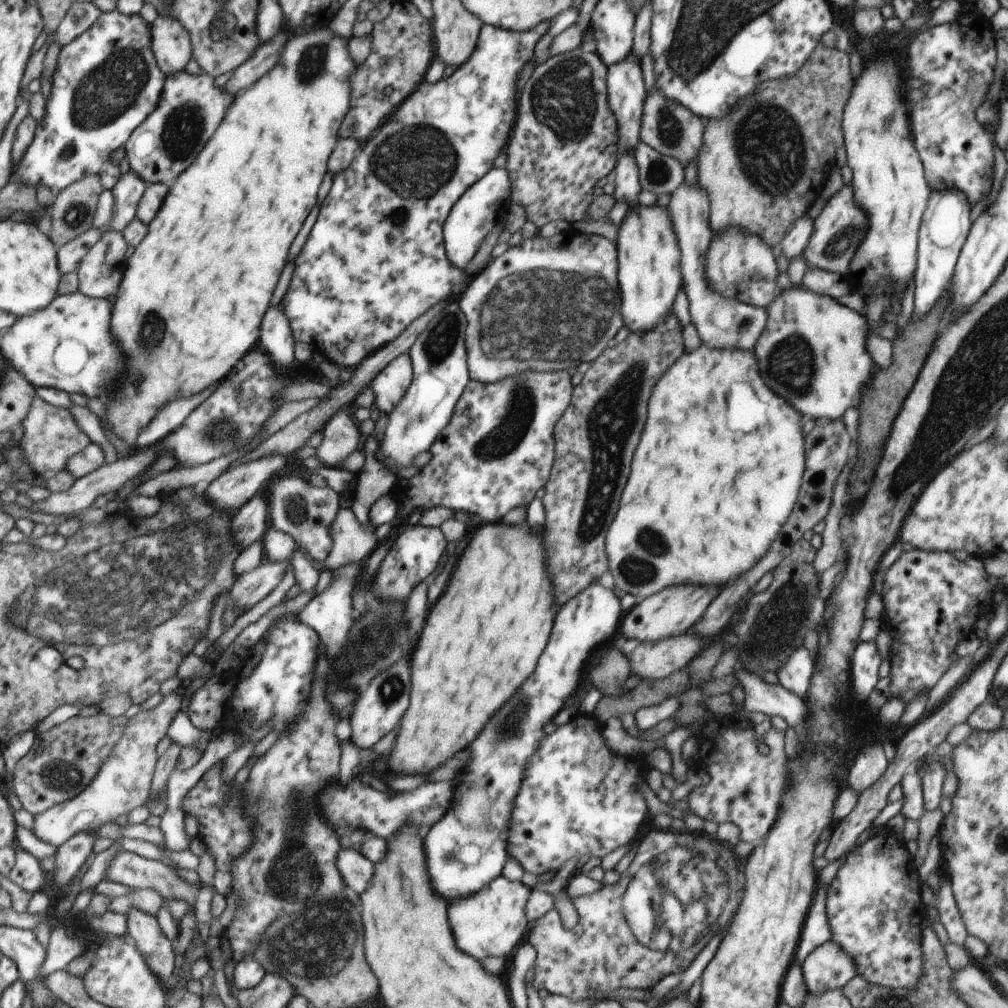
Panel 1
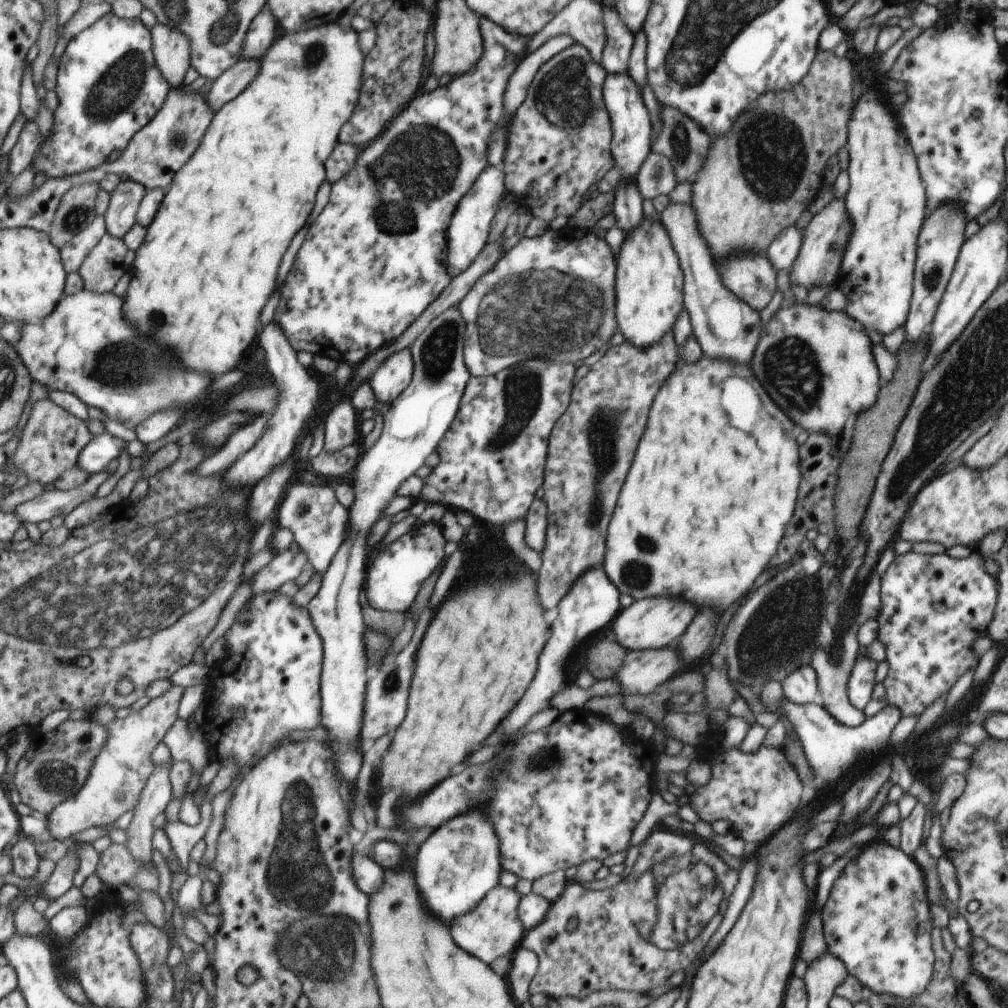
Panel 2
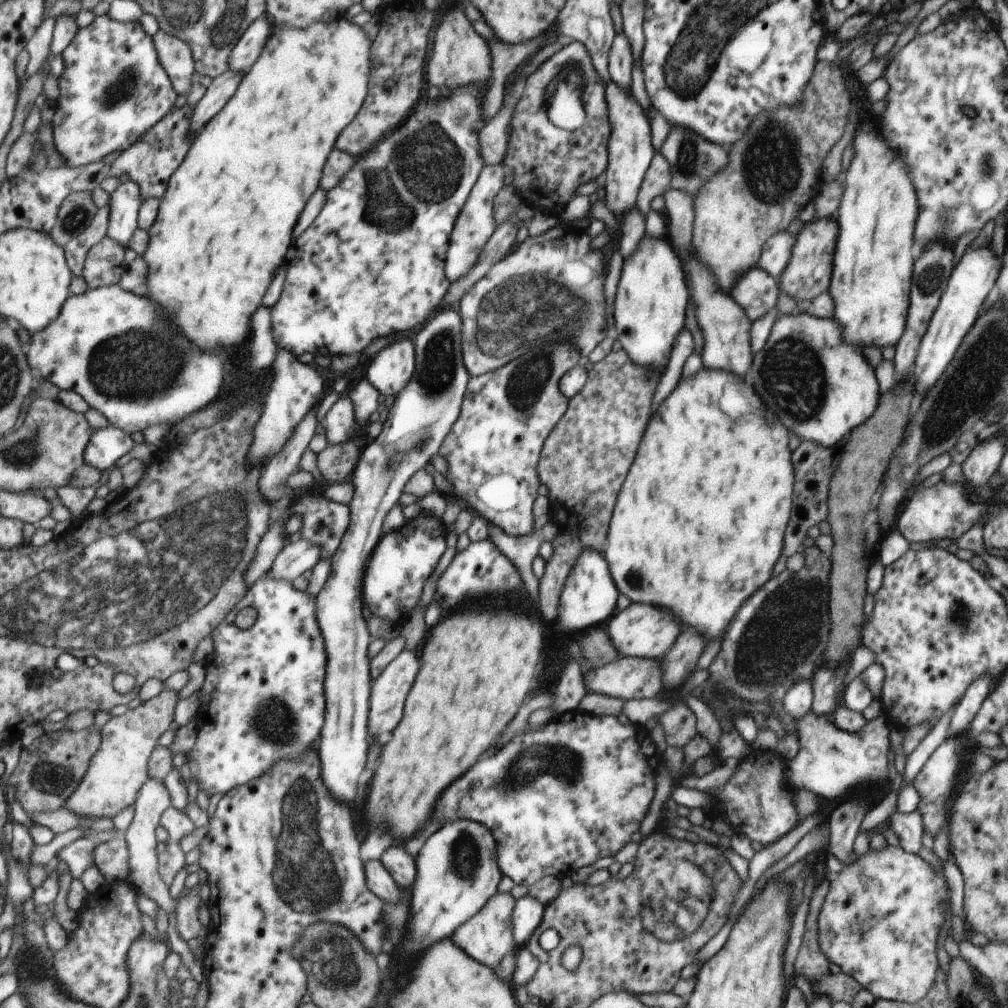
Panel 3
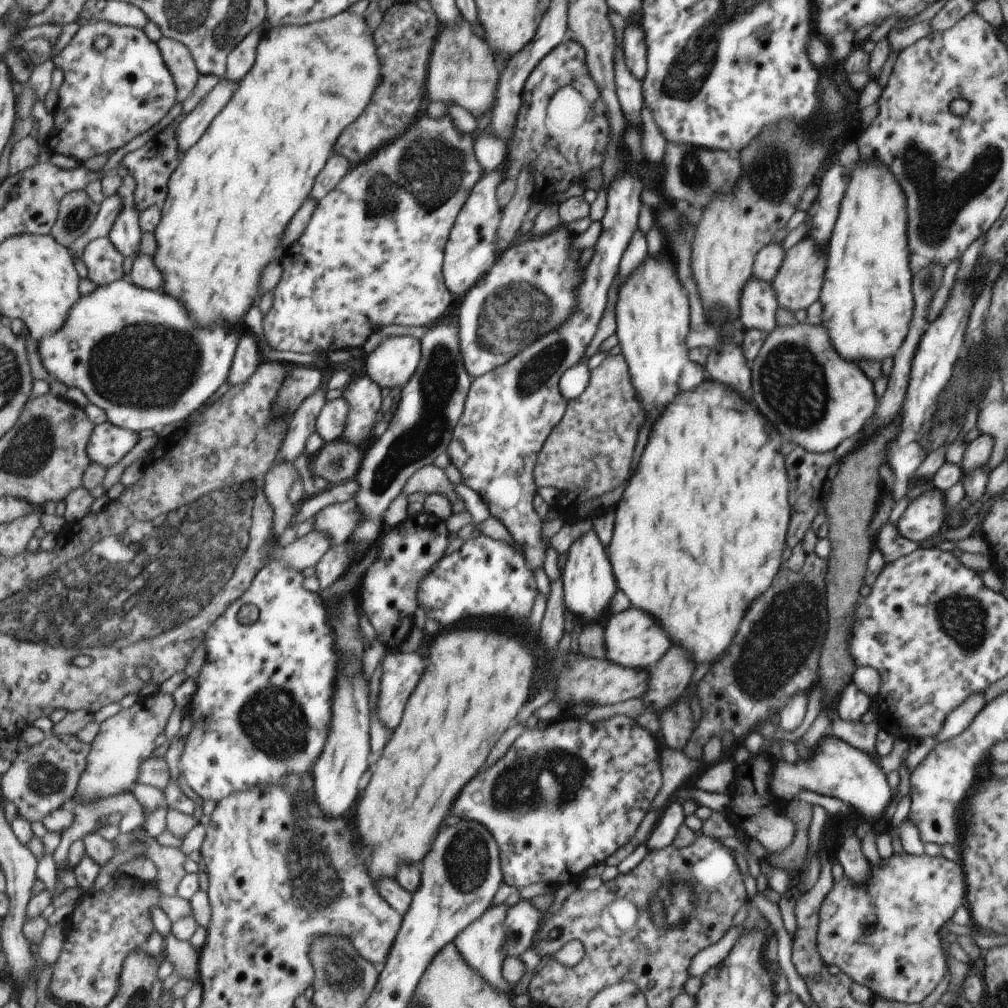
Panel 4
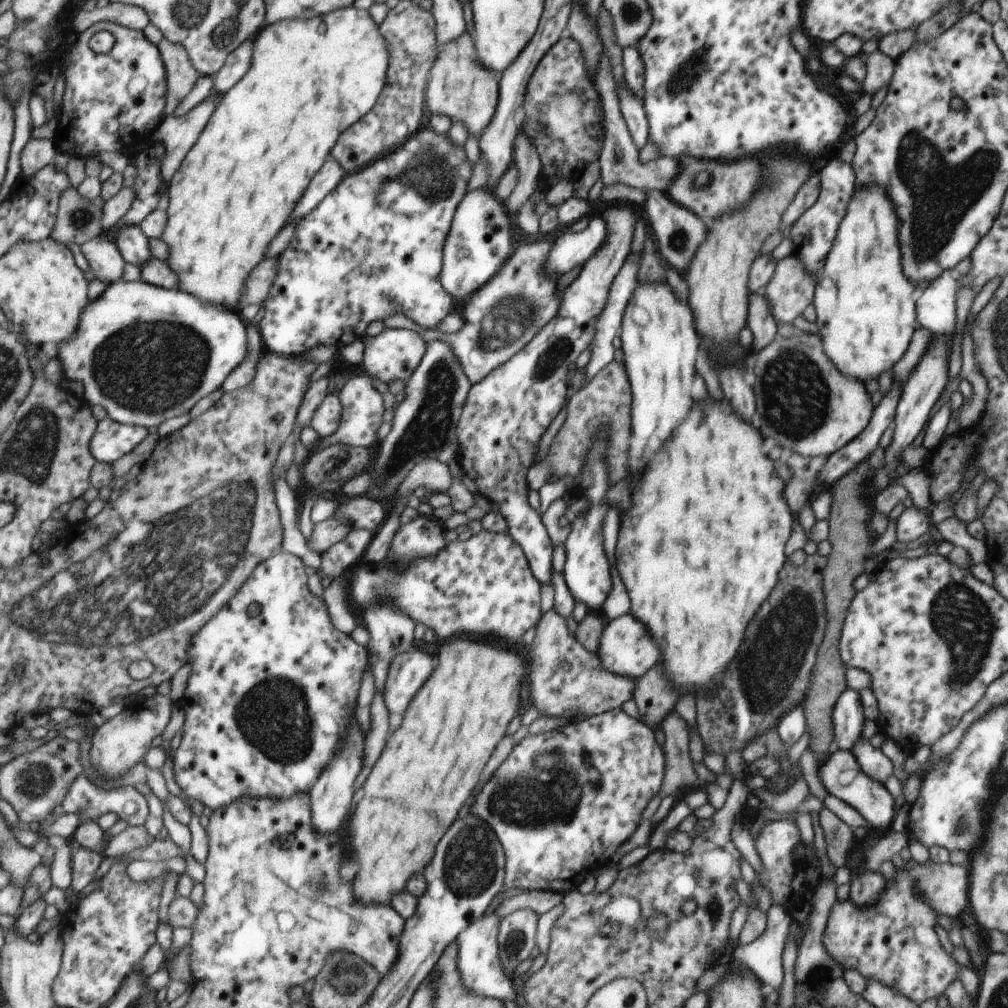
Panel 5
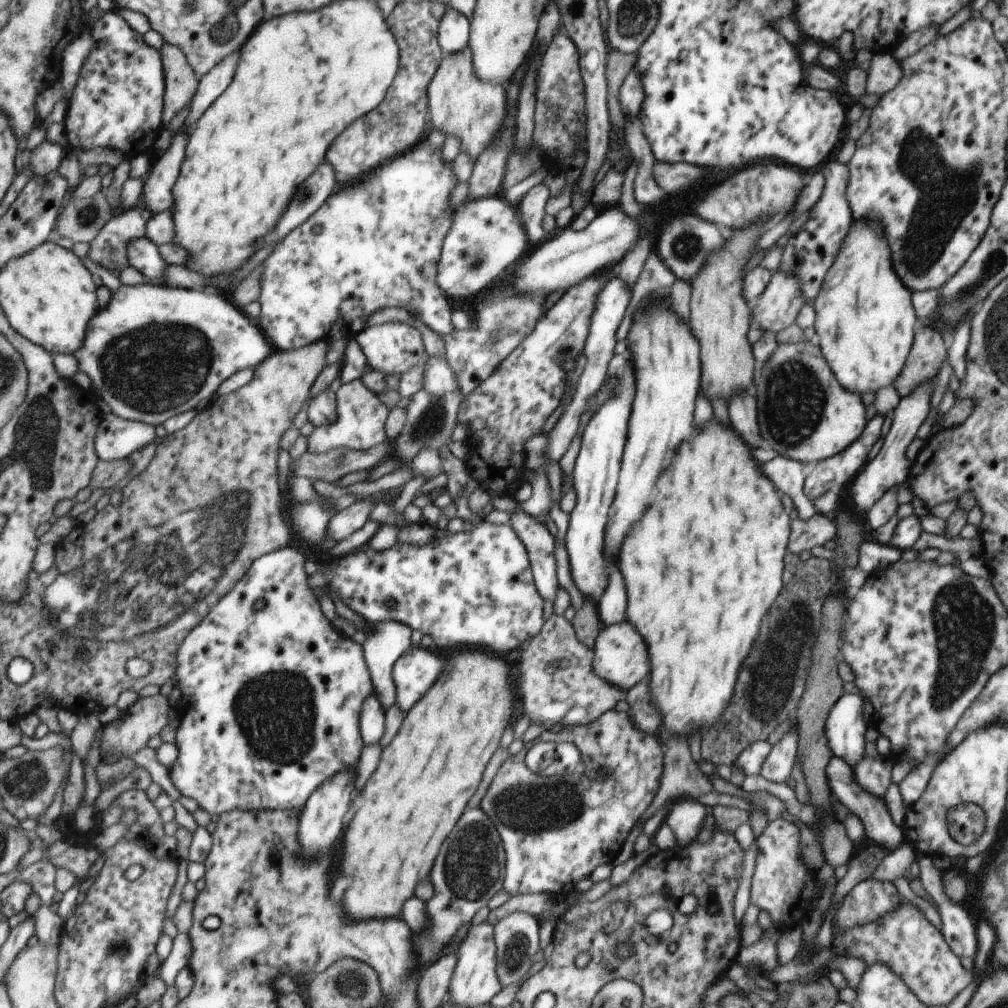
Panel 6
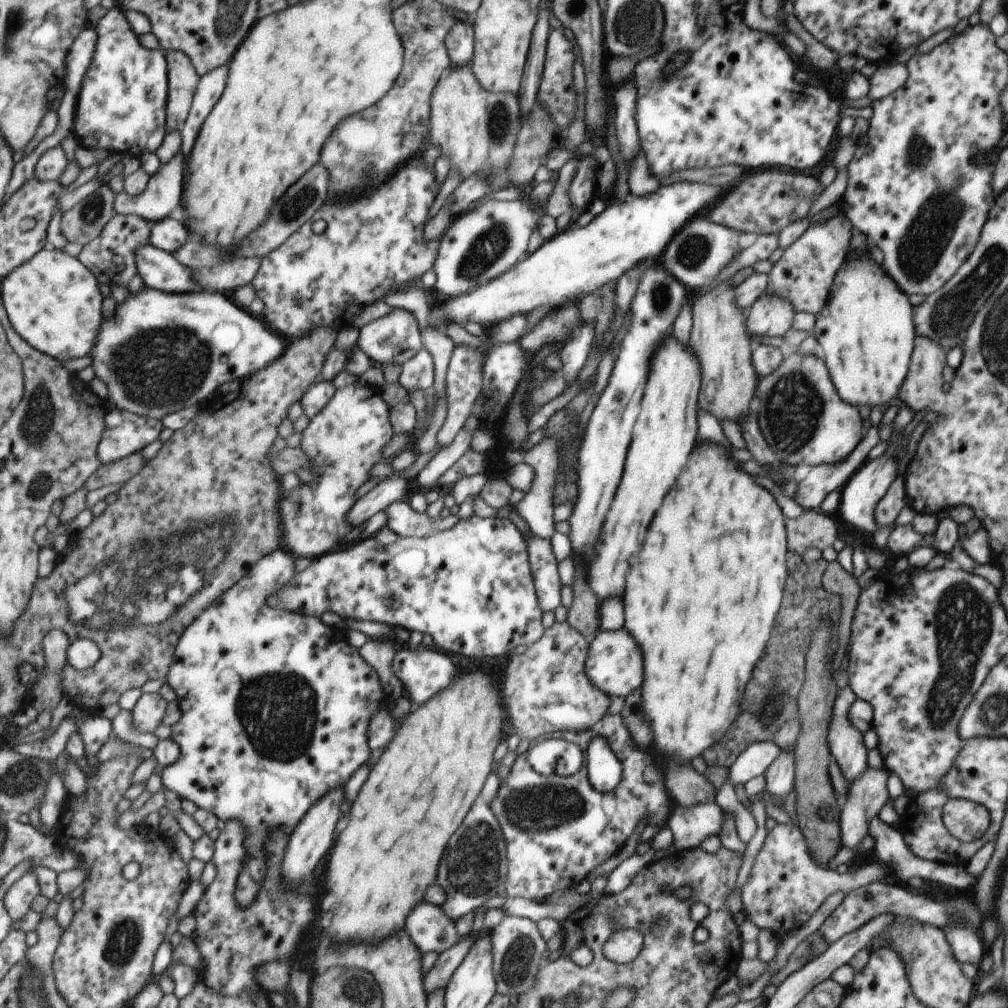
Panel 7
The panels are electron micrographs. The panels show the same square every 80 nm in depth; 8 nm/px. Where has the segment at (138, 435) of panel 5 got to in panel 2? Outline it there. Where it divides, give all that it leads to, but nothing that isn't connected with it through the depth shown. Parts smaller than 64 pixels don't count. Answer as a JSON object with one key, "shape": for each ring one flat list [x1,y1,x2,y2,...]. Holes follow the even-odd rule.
{"shape":[[107,432,94,436,93,440,83,449,82,454,79,455,75,467,79,467,90,475,105,470,115,458,119,458,119,454,125,446,123,442,121,438,111,436]]}

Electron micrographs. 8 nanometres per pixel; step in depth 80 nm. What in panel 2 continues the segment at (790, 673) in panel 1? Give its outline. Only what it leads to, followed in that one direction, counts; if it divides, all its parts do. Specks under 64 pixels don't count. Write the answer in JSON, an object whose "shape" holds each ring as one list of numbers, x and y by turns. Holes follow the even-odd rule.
{"shape":[[799,666,799,670,791,672,782,680,783,697,795,704,807,704,811,700,819,700,819,692,815,688,815,674,811,666]]}

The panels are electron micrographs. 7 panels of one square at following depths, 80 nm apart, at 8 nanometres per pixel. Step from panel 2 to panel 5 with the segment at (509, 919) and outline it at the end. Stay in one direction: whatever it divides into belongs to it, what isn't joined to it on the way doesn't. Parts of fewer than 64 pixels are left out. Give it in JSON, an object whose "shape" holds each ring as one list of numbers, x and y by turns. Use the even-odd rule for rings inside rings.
{"shape":[[495,913,488,916,482,916,477,922,467,927,459,940,455,940,455,944,459,944,459,974,463,980,464,987,480,997,493,997,499,1000,511,1000,513,998,513,990,511,983,505,974,503,974,500,950,498,948,498,924,501,918]]}

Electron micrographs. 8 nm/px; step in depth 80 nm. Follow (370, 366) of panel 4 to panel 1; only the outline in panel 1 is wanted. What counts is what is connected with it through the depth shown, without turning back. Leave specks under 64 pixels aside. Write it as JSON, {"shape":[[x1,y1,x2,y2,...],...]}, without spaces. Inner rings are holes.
{"shape":[[403,353,373,379,371,386,377,396,375,407,387,416,391,415,413,382,414,360,410,353]]}

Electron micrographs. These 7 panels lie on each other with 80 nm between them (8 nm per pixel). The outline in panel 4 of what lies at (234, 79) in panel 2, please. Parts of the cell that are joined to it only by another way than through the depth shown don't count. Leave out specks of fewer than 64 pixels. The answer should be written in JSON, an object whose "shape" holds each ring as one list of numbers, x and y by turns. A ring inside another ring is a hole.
{"shape":[[222,77,195,109,179,122,179,126,175,128,175,136,182,157,199,142,199,138,207,132,209,124,227,106,227,102,231,102,235,90,237,82]]}

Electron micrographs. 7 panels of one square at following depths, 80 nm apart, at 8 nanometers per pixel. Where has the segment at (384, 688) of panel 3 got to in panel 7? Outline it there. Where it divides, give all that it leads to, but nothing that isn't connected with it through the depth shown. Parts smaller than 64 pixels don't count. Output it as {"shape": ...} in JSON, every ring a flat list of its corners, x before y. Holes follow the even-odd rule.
{"shape":[[427,647,423,650,417,648,415,652,399,652,391,666,395,668,395,676,399,676,411,692,413,698,409,700,413,704,423,704,435,692,443,690,455,676,453,662,435,650,427,650]]}

